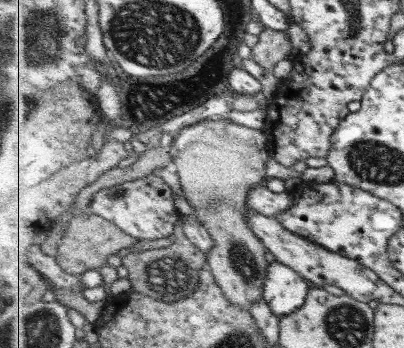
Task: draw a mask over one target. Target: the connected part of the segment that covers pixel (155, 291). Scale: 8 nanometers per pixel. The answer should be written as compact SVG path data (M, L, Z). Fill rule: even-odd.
M179 234L170 246L126 254L123 265L136 292L140 292L162 303L176 303L189 298L199 287L200 272L208 266L207 253Z

